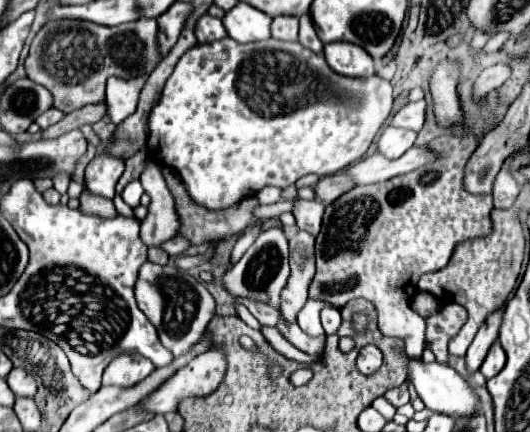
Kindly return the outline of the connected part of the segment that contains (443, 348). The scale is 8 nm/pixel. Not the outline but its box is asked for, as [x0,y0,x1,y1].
[425,302,467,364]

